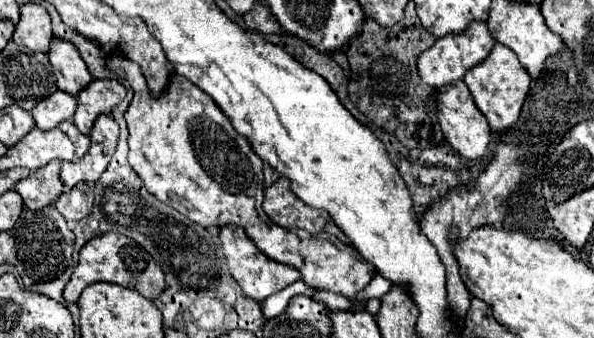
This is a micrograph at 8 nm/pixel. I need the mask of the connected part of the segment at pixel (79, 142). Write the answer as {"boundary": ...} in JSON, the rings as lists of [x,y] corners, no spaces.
{"boundary":[[[63,121],[61,125],[59,125],[59,129],[63,131],[63,133],[67,133],[67,137],[73,141],[73,145],[75,145],[75,155],[77,157],[83,157],[85,153],[87,153],[87,149],[89,149],[89,137],[87,135],[83,135],[71,121]]]}

